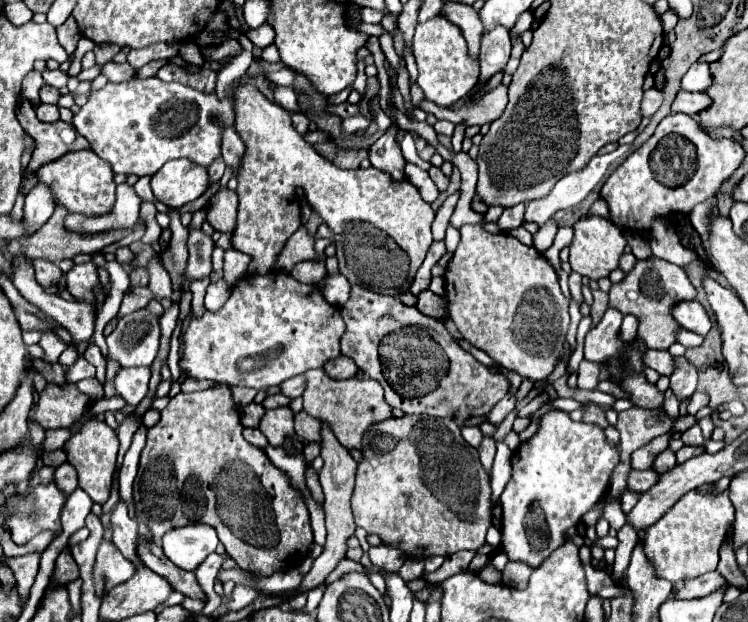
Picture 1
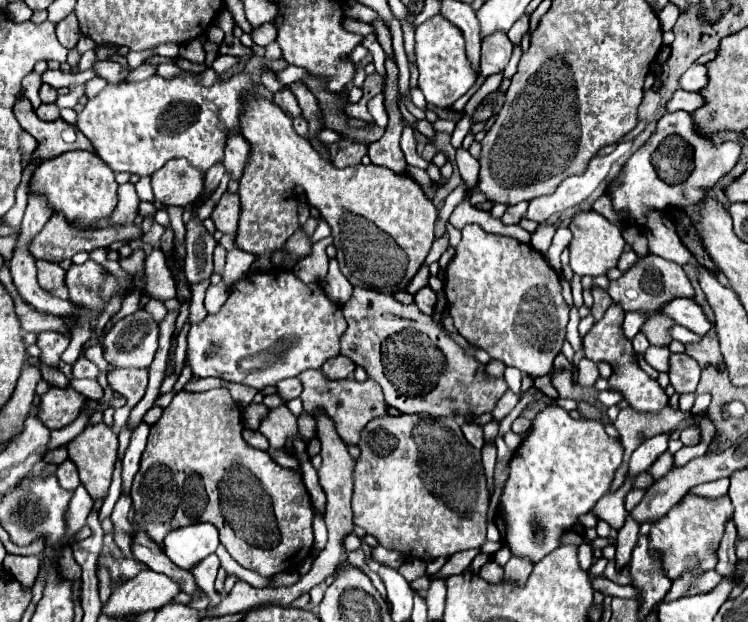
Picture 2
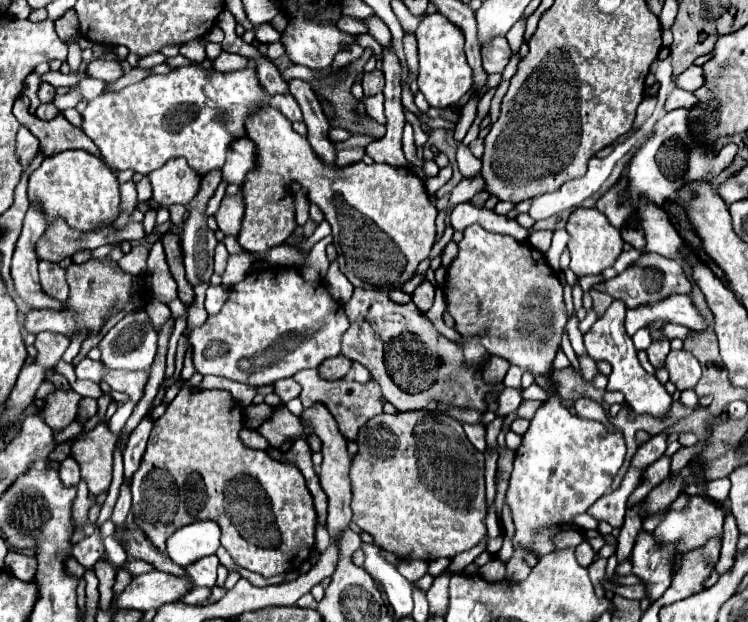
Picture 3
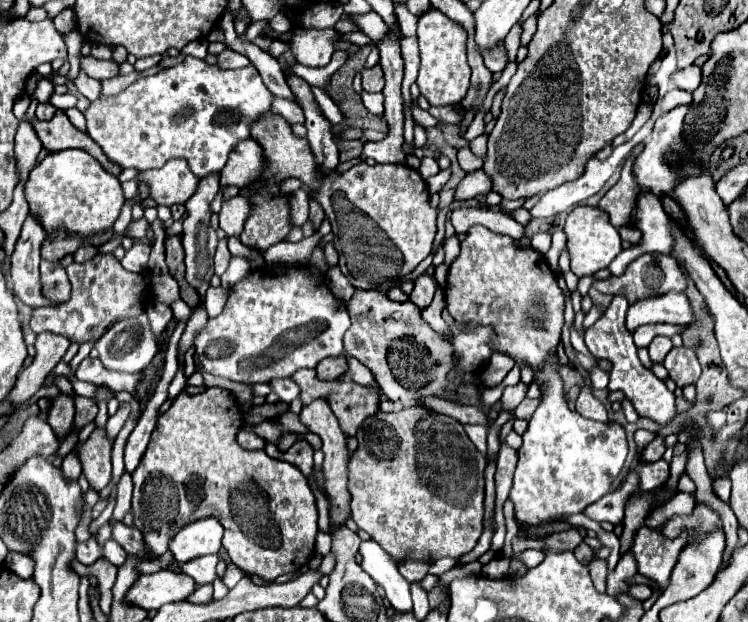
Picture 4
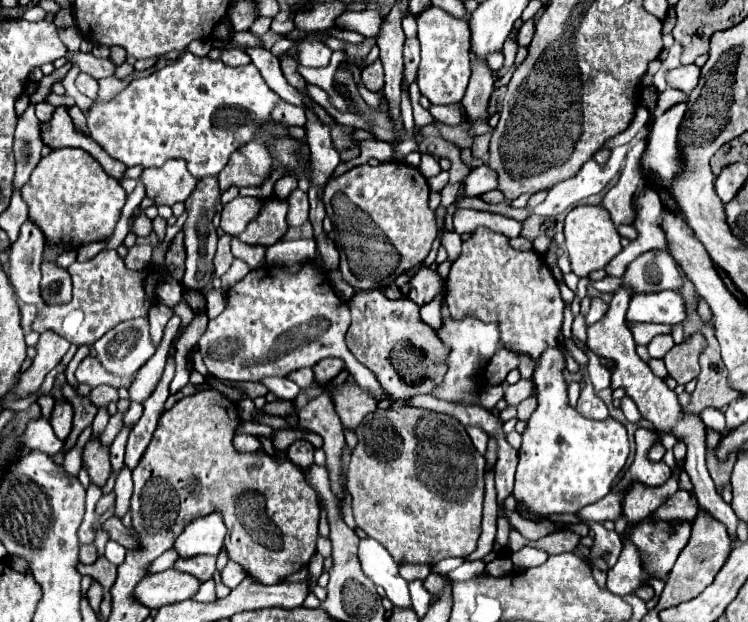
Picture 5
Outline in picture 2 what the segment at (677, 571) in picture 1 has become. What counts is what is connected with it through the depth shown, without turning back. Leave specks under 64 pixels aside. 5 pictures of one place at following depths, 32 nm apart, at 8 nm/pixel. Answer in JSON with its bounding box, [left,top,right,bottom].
[648,494,732,582]

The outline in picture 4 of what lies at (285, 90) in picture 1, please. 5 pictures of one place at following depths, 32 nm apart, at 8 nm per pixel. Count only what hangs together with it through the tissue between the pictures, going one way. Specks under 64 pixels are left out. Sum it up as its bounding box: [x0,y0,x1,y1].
[272,98,304,124]

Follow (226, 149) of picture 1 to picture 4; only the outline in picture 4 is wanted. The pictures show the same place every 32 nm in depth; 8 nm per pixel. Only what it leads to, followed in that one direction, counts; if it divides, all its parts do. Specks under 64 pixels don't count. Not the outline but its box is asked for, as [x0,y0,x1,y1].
[220,140,264,188]

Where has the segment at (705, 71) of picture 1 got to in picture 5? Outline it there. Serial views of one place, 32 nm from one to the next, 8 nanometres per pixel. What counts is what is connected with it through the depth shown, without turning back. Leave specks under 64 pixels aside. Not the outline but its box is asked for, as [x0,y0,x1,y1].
[666,64,700,92]

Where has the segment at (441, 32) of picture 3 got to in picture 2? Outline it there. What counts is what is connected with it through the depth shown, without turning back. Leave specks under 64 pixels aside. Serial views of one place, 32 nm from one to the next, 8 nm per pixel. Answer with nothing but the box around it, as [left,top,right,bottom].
[416,16,476,108]

